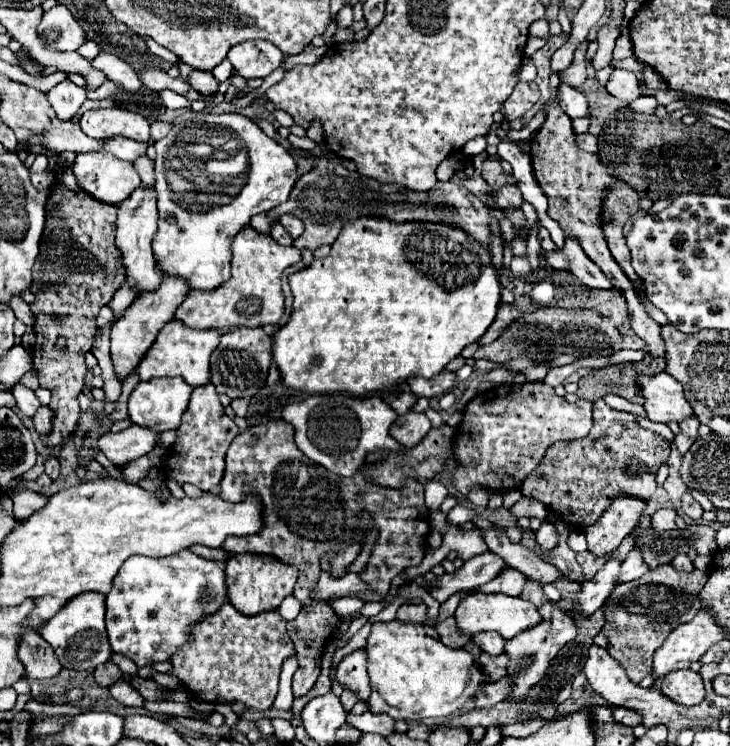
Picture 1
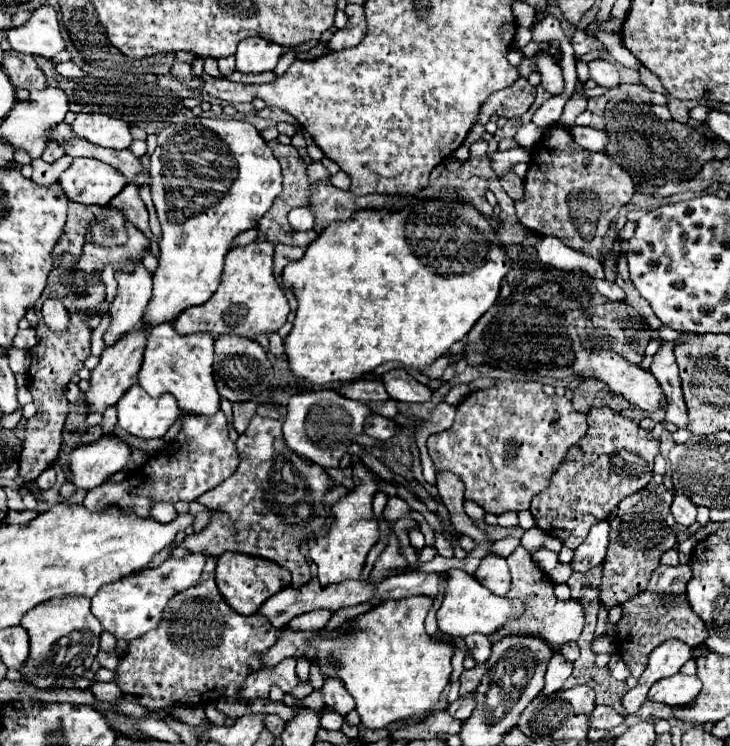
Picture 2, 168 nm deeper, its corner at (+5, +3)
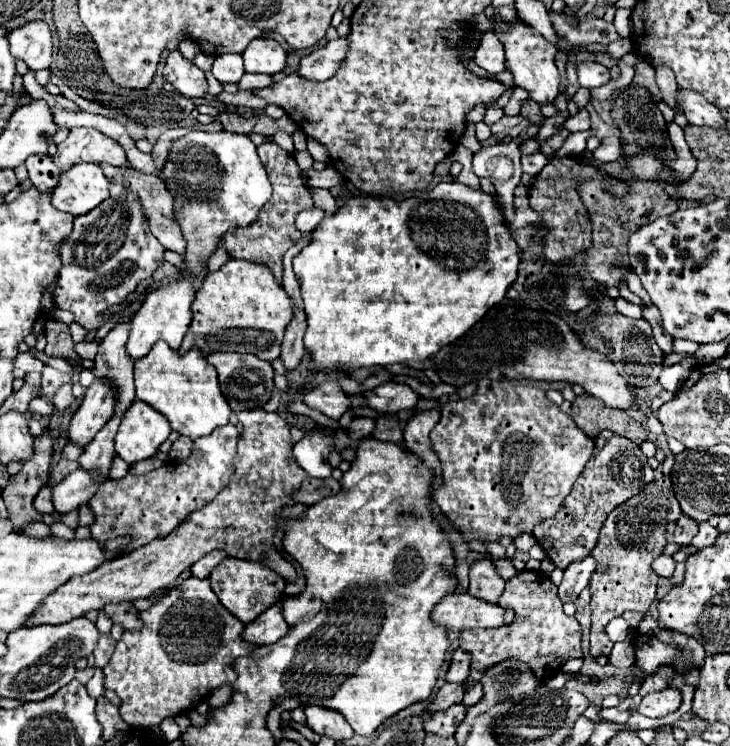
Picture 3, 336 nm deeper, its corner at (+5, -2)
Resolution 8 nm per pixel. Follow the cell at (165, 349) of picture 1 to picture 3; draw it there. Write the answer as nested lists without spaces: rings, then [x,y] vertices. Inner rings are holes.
[[[164,340],[156,342],[144,358],[134,362],[134,382],[136,398],[164,414],[172,430],[182,436],[196,440],[200,436],[208,436],[214,428],[228,424],[230,406],[220,392],[216,368],[208,364],[206,356],[198,348],[180,356],[178,350],[170,348]]]

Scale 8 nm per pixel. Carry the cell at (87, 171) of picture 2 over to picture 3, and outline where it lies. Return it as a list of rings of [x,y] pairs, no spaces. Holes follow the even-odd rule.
[[[76,164],[76,168],[62,172],[52,192],[52,204],[72,216],[82,216],[110,196],[108,188],[110,182],[98,164]]]

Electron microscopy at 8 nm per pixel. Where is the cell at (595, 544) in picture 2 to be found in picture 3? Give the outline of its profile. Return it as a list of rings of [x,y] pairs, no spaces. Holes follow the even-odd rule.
[[[588,554],[584,560],[578,560],[576,564],[570,564],[564,572],[564,580],[560,584],[560,600],[562,602],[574,602],[576,596],[588,586],[590,576],[596,568],[596,560],[592,554]]]

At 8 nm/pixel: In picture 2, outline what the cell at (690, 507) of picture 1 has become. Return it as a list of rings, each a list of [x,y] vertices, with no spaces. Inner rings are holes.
[[[676,495],[674,503],[672,503],[672,515],[674,515],[676,523],[690,527],[696,519],[696,505],[690,499],[684,499],[684,495]]]

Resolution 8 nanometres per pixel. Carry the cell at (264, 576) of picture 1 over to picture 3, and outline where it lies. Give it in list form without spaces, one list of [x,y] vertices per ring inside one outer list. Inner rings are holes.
[[[224,558],[212,570],[210,582],[212,582],[212,590],[220,598],[220,602],[244,624],[252,622],[266,608],[270,608],[284,594],[284,588],[286,588],[286,580],[280,574],[272,572],[270,568],[266,568],[262,564],[248,562],[248,560],[238,560],[238,558]]]

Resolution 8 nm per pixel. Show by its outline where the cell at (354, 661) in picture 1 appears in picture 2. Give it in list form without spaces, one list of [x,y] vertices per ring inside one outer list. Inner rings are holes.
[[[328,679],[322,685],[322,697],[324,697],[322,711],[334,711],[334,713],[346,717],[354,709],[352,697],[348,695],[348,691],[344,691],[342,683],[336,683],[336,679]]]

